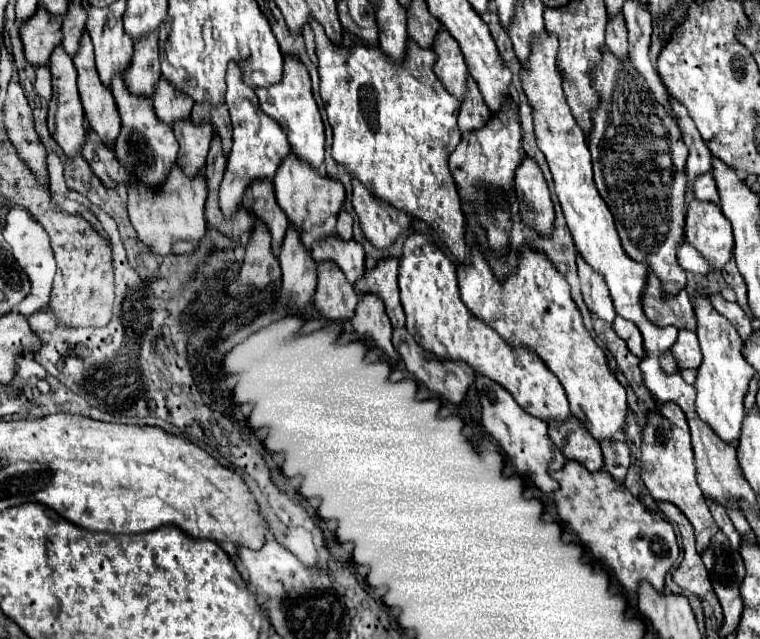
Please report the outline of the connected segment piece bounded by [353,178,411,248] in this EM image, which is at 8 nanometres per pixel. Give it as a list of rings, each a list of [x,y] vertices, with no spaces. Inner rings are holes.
[[[353,178],[353,208],[357,212],[361,230],[365,238],[375,248],[389,248],[399,234],[411,228],[411,218],[405,212],[391,208],[385,202],[379,202]]]

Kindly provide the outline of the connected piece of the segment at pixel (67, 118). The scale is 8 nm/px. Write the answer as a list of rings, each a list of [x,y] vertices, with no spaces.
[[[57,46],[51,54],[51,64],[49,64],[51,76],[53,76],[53,98],[49,102],[49,132],[53,140],[63,148],[67,158],[75,158],[81,154],[81,146],[85,146],[85,118],[83,118],[83,106],[79,100],[77,92],[77,72],[73,66],[73,60],[65,54],[63,46]]]

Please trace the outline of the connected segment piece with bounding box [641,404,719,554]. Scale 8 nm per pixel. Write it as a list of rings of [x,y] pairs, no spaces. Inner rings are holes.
[[[677,404],[657,406],[657,410],[649,414],[647,428],[643,430],[641,478],[643,478],[649,494],[653,496],[653,500],[671,502],[687,516],[687,520],[695,528],[697,552],[703,554],[703,550],[709,548],[709,542],[711,542],[713,534],[717,534],[719,528],[717,528],[717,524],[715,524],[715,520],[709,512],[709,506],[705,502],[705,496],[701,494],[701,488],[697,486],[691,434],[689,434],[687,418]]]

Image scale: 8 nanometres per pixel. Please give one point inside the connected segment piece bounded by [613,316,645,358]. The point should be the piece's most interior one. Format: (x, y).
(627, 330)

